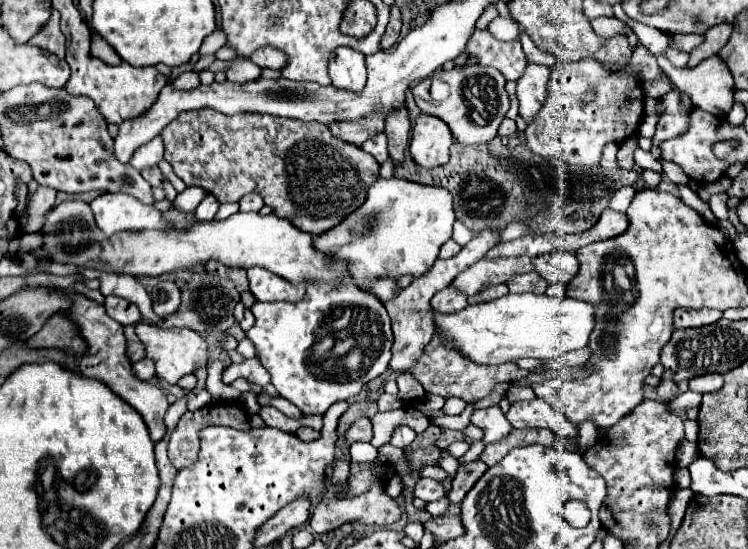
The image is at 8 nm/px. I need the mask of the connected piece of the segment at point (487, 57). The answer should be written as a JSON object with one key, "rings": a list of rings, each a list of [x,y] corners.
{"rings":[[[477,28],[471,33],[471,41],[463,55],[477,57],[477,63],[495,67],[505,79],[513,81],[517,81],[527,67],[527,57],[519,40],[499,42],[488,31]]]}

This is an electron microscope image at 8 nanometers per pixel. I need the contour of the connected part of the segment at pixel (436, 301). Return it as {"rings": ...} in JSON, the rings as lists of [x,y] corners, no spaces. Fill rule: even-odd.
{"rings":[[[447,285],[439,293],[435,293],[435,297],[431,299],[431,307],[437,309],[437,311],[441,311],[441,313],[459,311],[465,305],[467,305],[467,295],[459,293],[459,289],[455,289],[453,285]]]}

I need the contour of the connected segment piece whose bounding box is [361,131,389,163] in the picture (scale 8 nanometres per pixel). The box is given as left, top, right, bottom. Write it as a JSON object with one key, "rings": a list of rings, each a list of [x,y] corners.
{"rings":[[[385,131],[377,133],[375,137],[371,137],[367,143],[361,145],[361,149],[367,151],[367,153],[371,153],[379,163],[383,163],[389,157],[387,155],[387,135],[385,135]]]}

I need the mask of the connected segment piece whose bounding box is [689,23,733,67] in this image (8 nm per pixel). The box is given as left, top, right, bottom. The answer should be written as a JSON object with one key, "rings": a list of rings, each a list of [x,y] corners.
{"rings":[[[721,23],[721,25],[715,25],[711,27],[707,33],[705,33],[705,43],[701,47],[695,49],[695,53],[691,53],[691,59],[689,59],[689,67],[695,67],[699,61],[711,57],[717,53],[717,49],[721,49],[729,35],[731,35],[731,23]]]}

